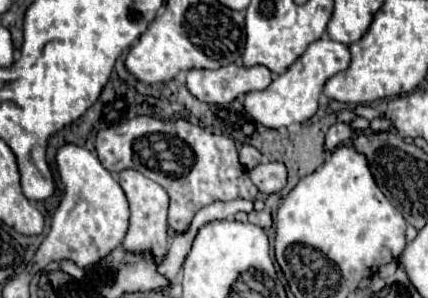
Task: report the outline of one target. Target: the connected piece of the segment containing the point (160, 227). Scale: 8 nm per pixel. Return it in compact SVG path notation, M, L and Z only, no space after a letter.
M127 169L119 173L119 183L129 199L129 207L131 207L131 225L127 231L127 237L123 241L123 249L125 251L151 251L151 255L155 255L155 259L159 259L159 263L163 263L163 259L167 257L167 249L169 249L169 241L167 241L167 209L169 209L169 195L167 191L147 179L145 175L141 175L135 169Z

